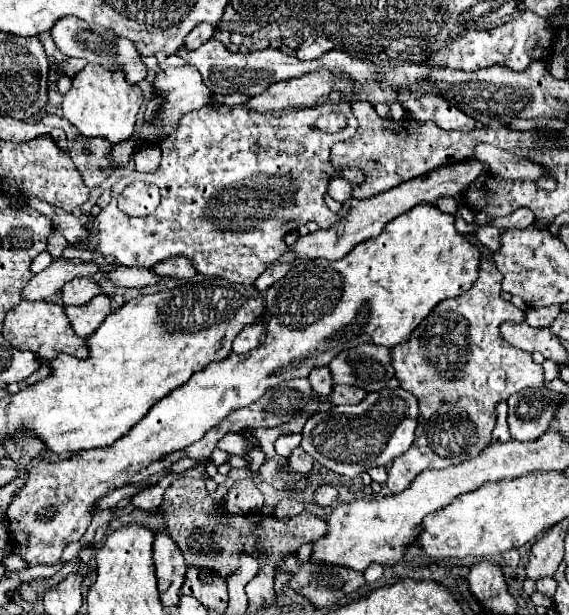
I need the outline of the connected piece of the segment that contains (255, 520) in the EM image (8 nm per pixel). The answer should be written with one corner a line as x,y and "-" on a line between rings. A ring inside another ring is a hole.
176,479
164,493
164,501
160,509
152,515
160,515
166,521
168,535
176,541
180,547
184,561
188,567
198,569
210,569
210,573
216,573
220,579
228,579
238,569
238,555
248,553
260,561
260,567
272,565
278,569
282,565
282,559
296,553
300,545
314,543
328,531
328,523
310,511
300,513
298,517
284,517
278,519
274,515
262,515
260,511
252,513
228,513
224,509
222,499
212,499
202,479
-
256,543
262,543
262,551
266,553
266,559
258,557

